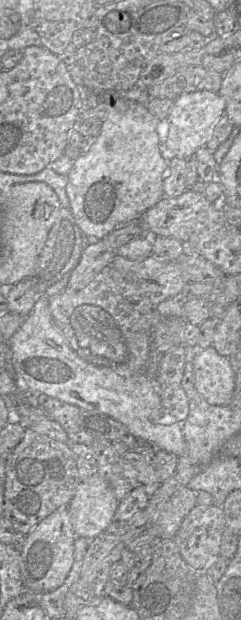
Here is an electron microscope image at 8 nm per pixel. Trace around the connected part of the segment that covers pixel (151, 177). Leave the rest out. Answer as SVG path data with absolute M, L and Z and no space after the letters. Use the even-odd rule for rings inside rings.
M113 98L110 111L102 122L101 130L90 149L74 161L67 174L66 193L72 215L86 239L103 239L107 234L128 223L137 223L140 216L163 197L163 180L169 162L162 156L157 133L159 119L139 102Z

